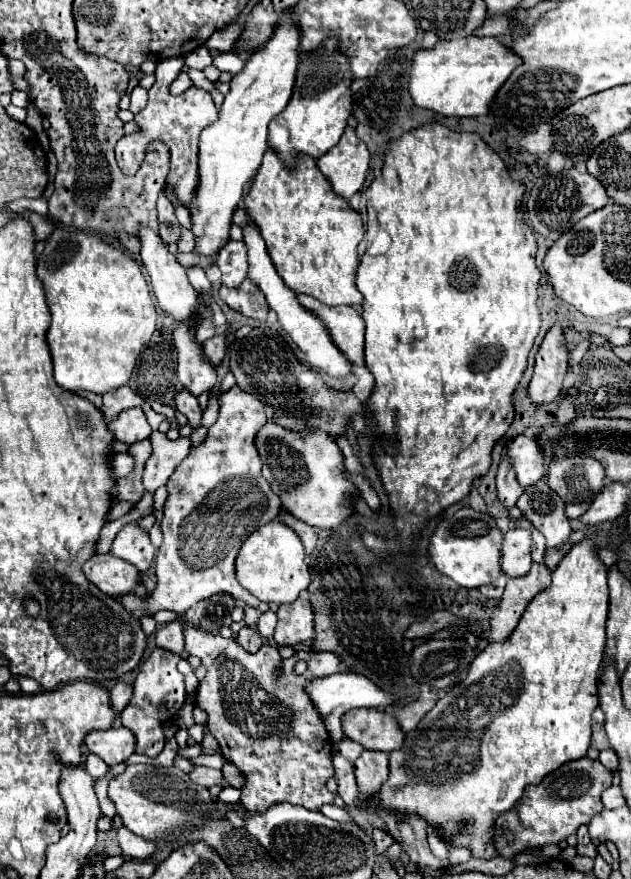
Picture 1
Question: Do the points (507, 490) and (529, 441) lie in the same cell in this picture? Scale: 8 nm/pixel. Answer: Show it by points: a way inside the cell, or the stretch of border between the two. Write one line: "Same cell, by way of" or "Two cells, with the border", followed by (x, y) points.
Two cells, with the border (504, 456), (507, 459), (509, 459), (510, 466), (514, 469), (515, 472), (516, 480), (518, 480), (518, 482), (523, 487), (525, 487)

